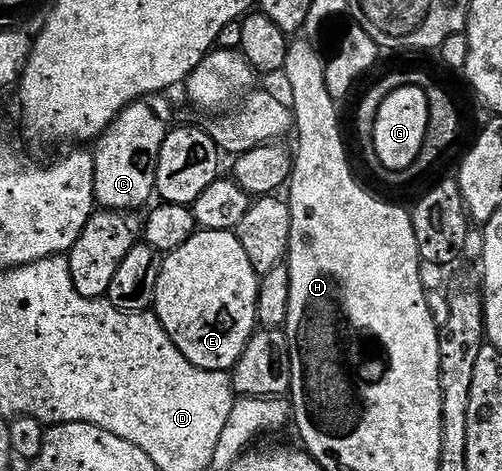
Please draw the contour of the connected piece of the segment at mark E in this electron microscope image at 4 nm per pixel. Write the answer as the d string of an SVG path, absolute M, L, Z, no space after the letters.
M202 229L195 232L179 249L165 254L156 274L158 277L154 288L152 312L158 317L172 343L176 343L184 359L188 359L188 363L196 367L211 369L217 373L233 370L260 325L260 274L252 259L248 259L248 251L244 251L237 232L229 229Z

